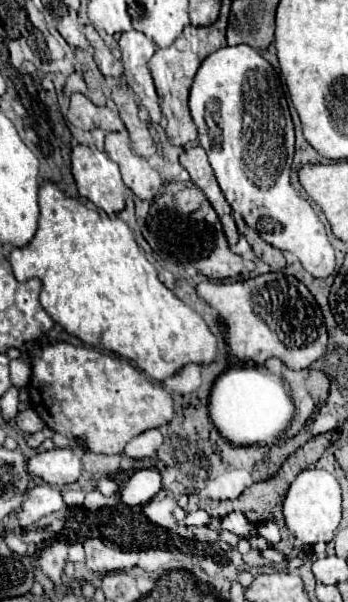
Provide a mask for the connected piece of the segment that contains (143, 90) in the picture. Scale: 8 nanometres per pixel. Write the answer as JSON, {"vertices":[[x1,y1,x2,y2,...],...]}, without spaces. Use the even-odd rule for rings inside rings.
{"vertices":[[131,29,121,35,119,47,121,47,121,55,123,55,121,61,125,67,127,85,139,97,141,105,149,111,151,125,157,127,161,121,161,109,159,109,159,97,155,93,153,79,151,79,151,71,147,67,157,45,151,39,147,39,143,33]]}

